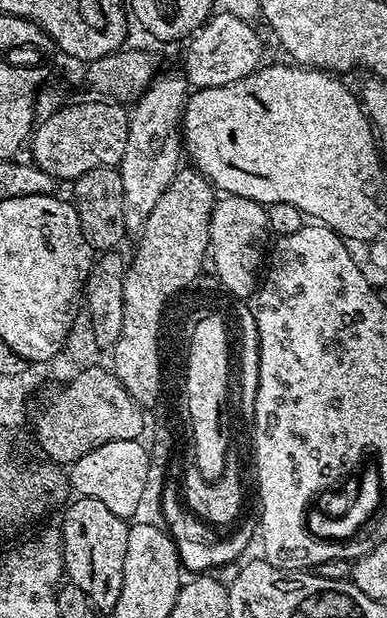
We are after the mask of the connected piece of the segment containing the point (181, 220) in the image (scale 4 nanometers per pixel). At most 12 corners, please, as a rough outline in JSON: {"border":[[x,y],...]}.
{"border":[[180,168],[123,275],[111,370],[137,404],[159,383],[165,293],[190,290],[217,193]]}

